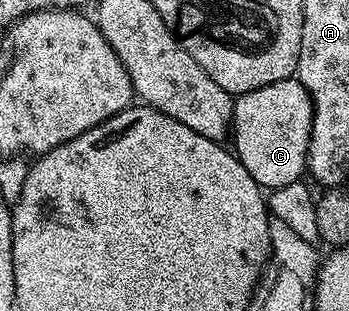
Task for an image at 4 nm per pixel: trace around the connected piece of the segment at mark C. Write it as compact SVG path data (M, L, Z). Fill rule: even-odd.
M297 77L285 78L234 98L233 153L267 191L299 181L307 173L314 102Z

